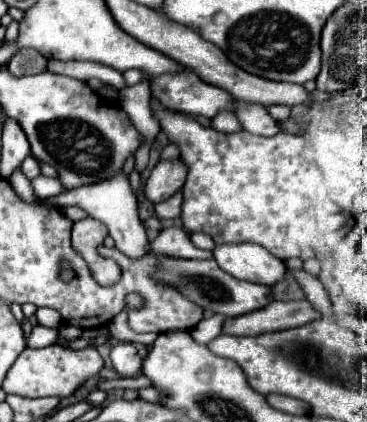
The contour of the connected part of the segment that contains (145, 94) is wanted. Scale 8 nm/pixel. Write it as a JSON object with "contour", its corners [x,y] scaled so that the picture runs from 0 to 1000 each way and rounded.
{"contour":[[[387,190],[365,204],[322,213],[322,232],[327,232],[332,261],[349,270],[349,280],[360,284],[360,294],[371,299],[371,308],[387,322],[387,341],[371,360],[371,398],[376,398],[376,408],[387,408],[403,389],[403,360],[414,351],[414,336],[420,336],[425,318],[436,313],[436,299],[409,265],[409,232],[414,232],[409,194]]]}

